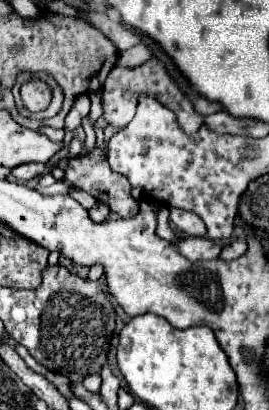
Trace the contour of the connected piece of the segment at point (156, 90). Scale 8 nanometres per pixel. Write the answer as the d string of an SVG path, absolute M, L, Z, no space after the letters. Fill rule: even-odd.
M151 59L147 61L145 65L137 67L137 69L125 69L125 67L115 67L105 85L103 85L103 119L107 121L107 125L113 125L113 127L119 127L123 129L125 125L129 125L129 121L133 119L135 115L135 109L137 109L137 101L141 95L147 95L147 97L153 97L157 101L161 101L161 105L165 105L167 109L173 109L173 113L177 115L177 123L181 125L181 129L189 135L197 133L197 129L203 125L203 117L199 117L195 111L193 111L193 105L191 101L187 101L183 97L183 93L179 91L179 87L173 83L173 79L167 75L165 67Z

